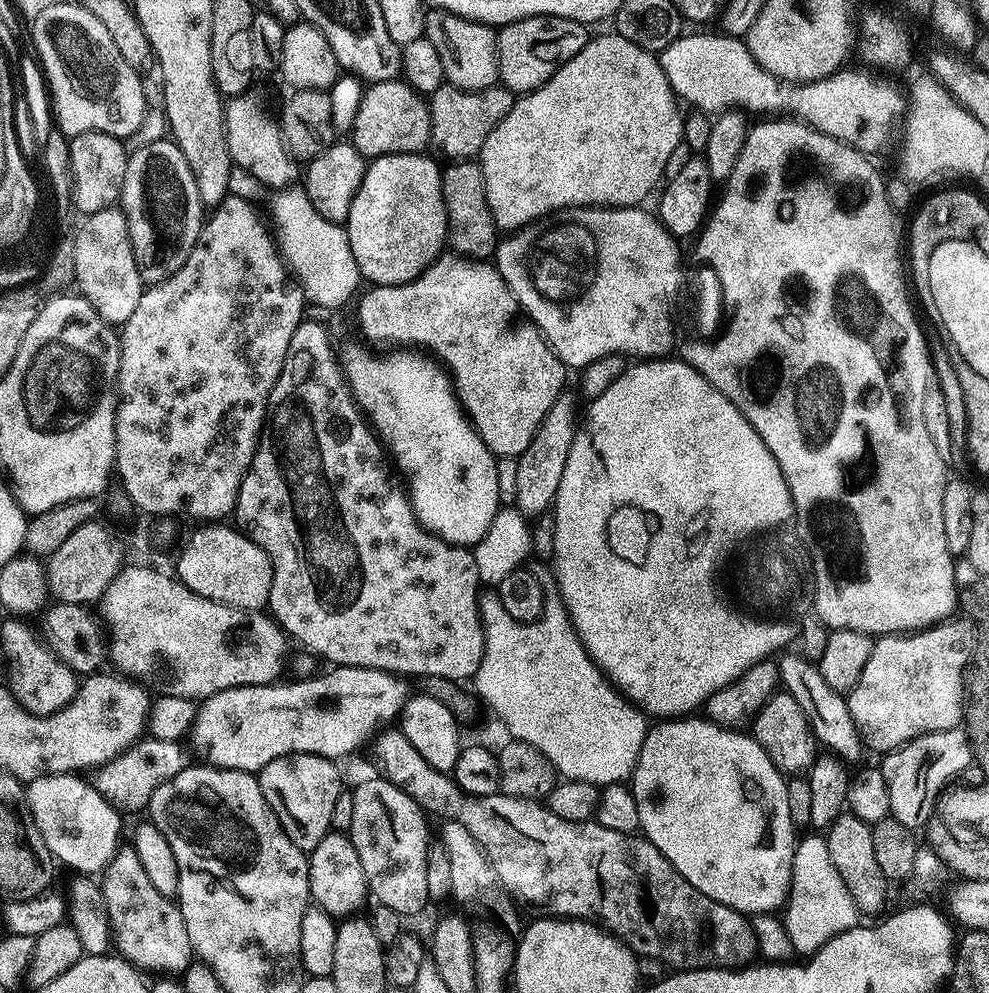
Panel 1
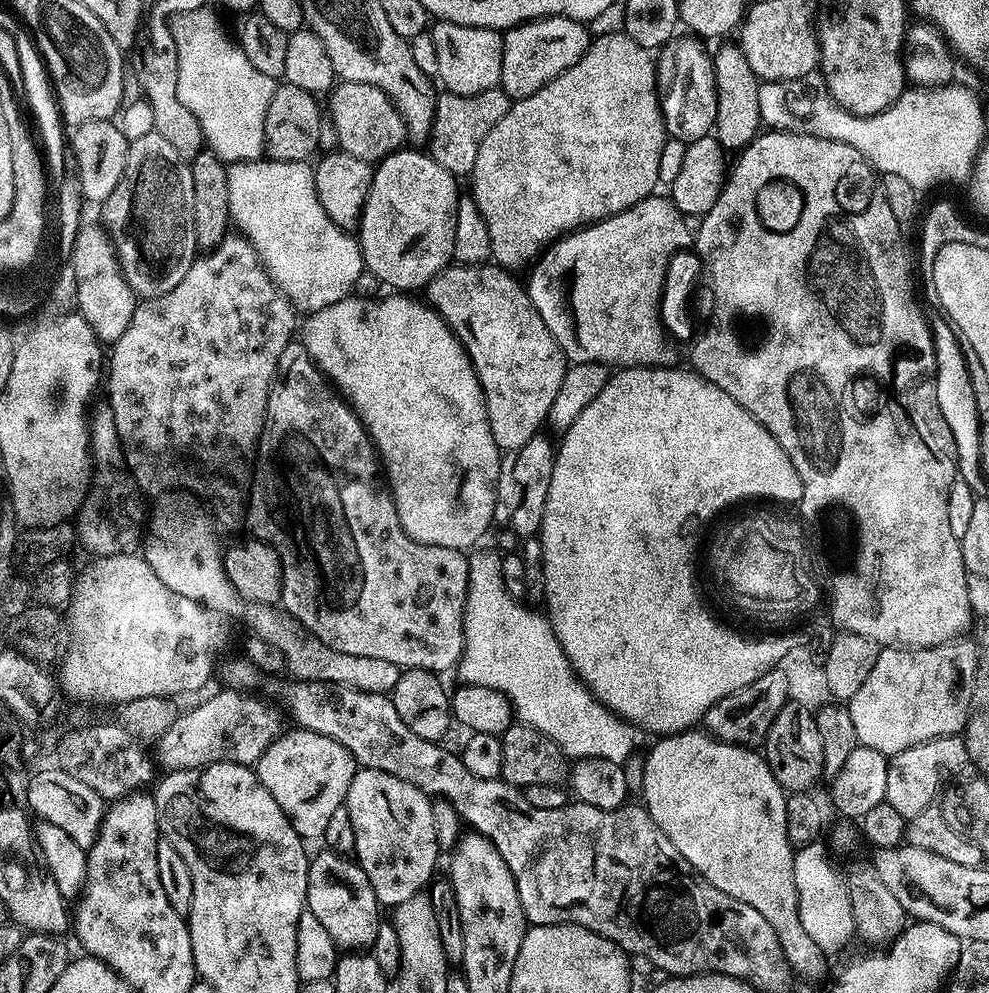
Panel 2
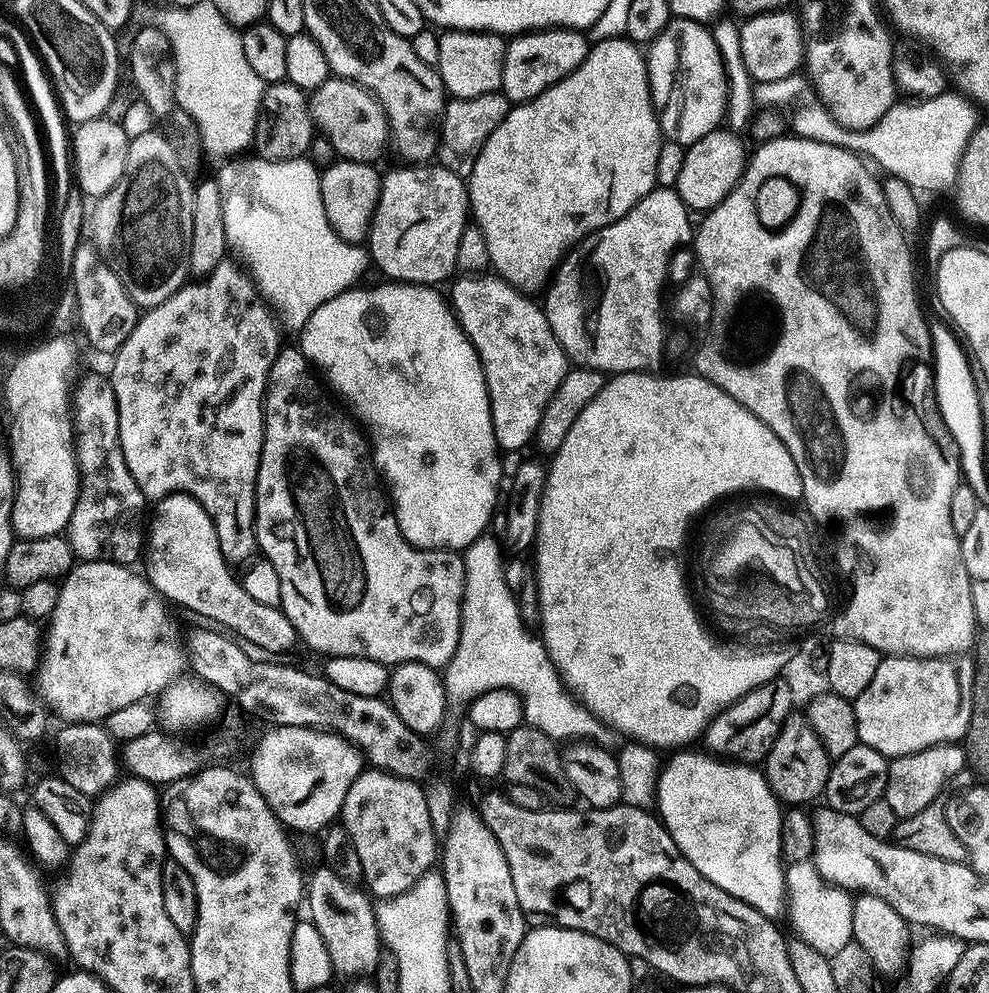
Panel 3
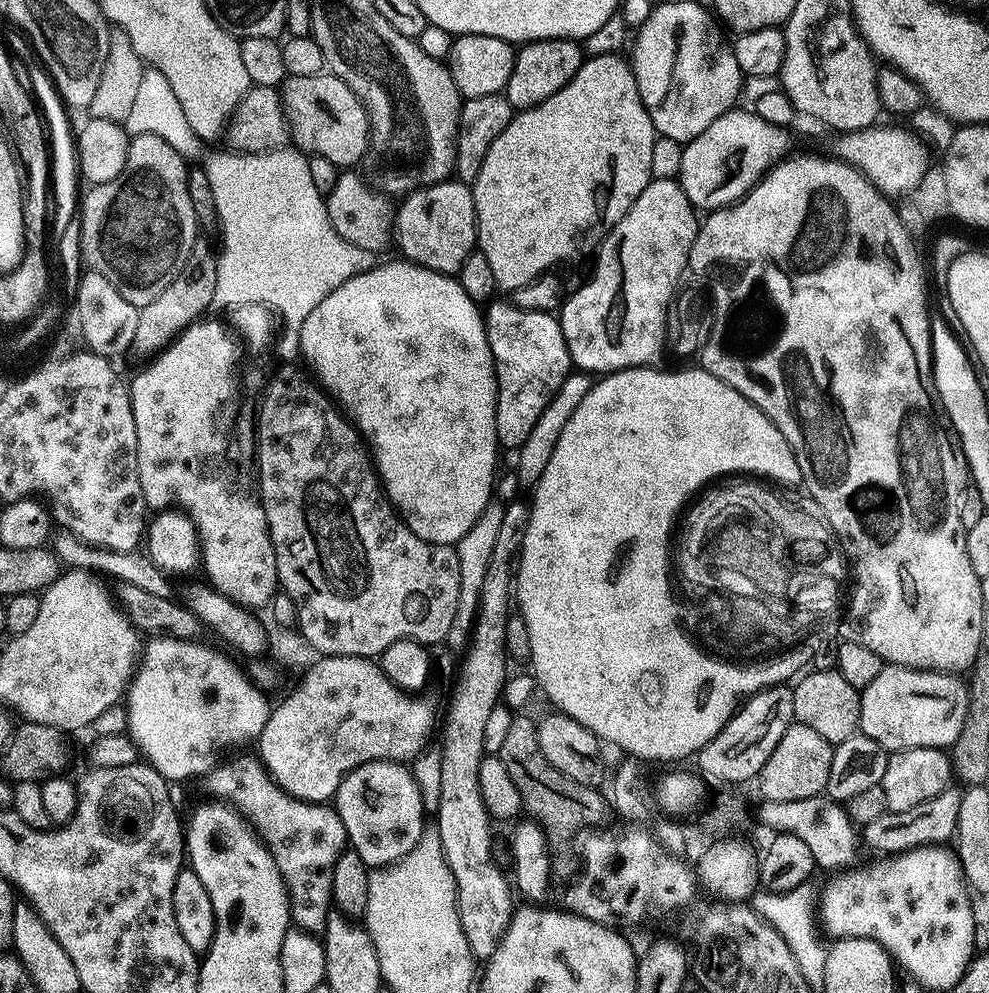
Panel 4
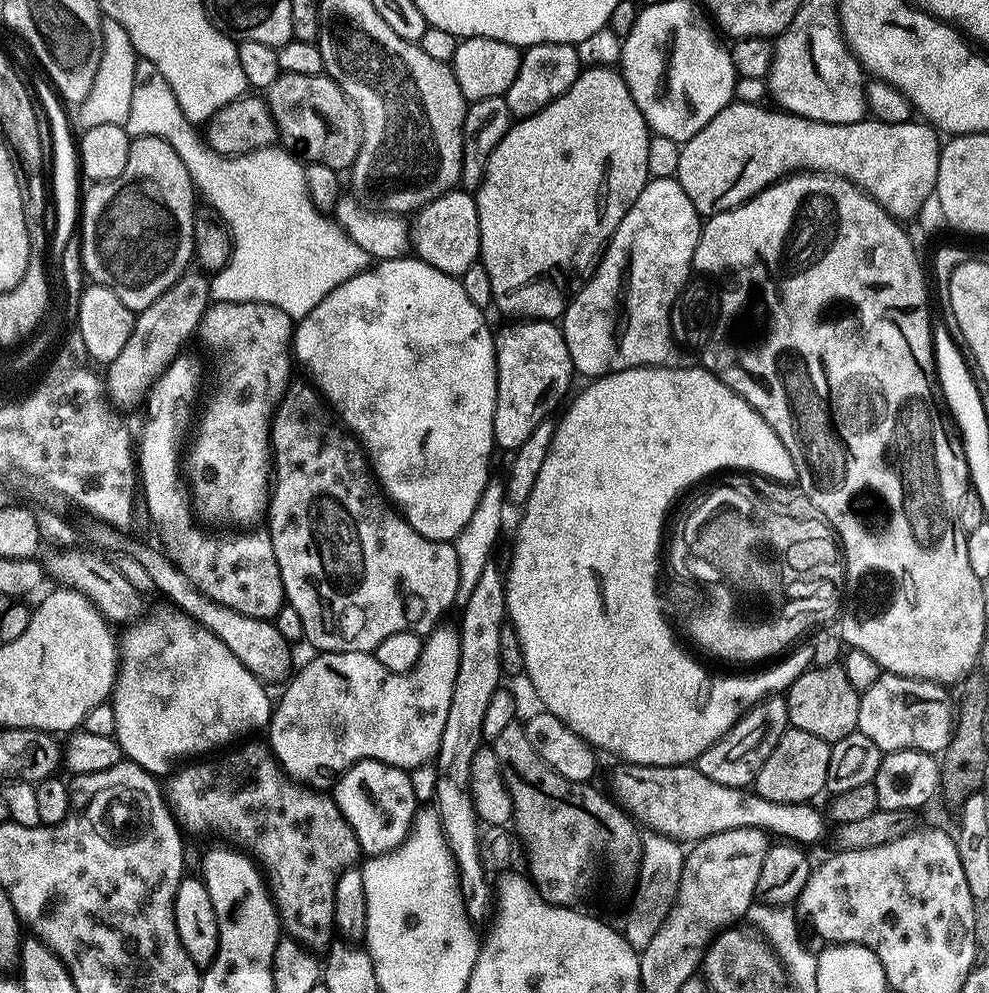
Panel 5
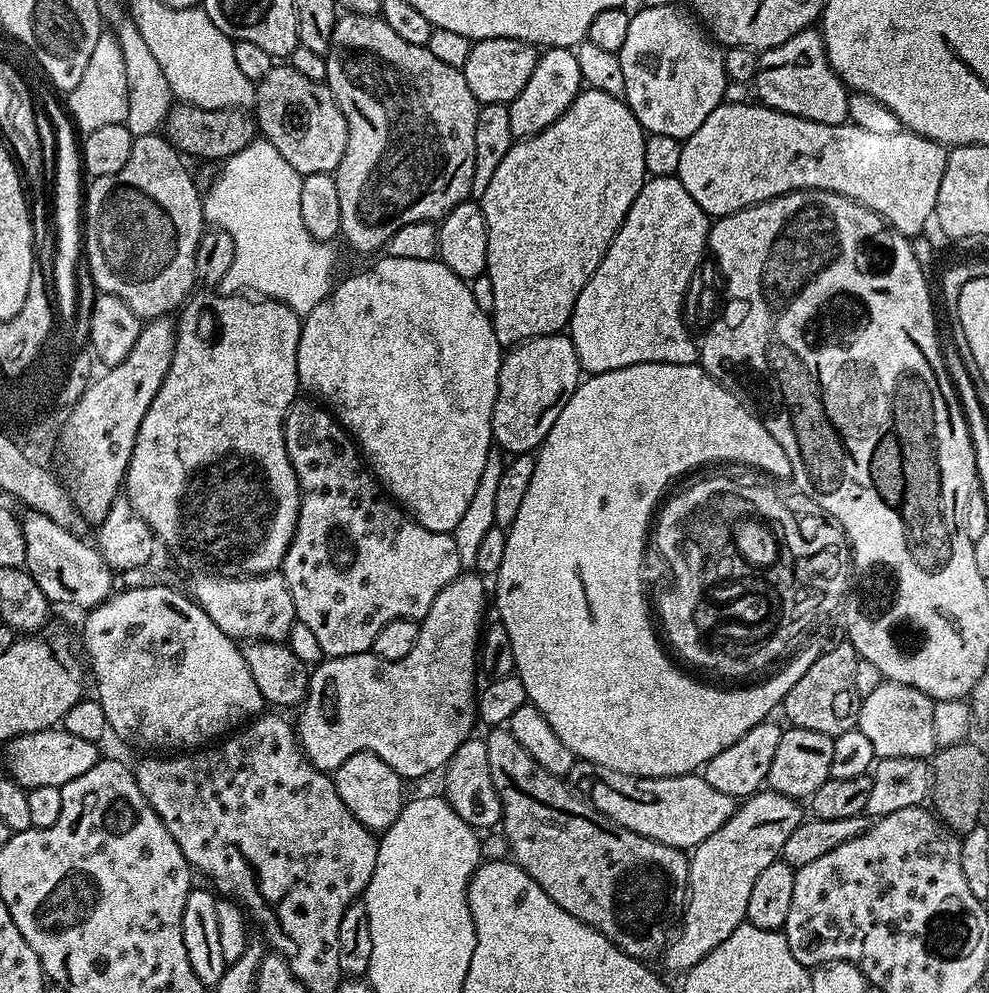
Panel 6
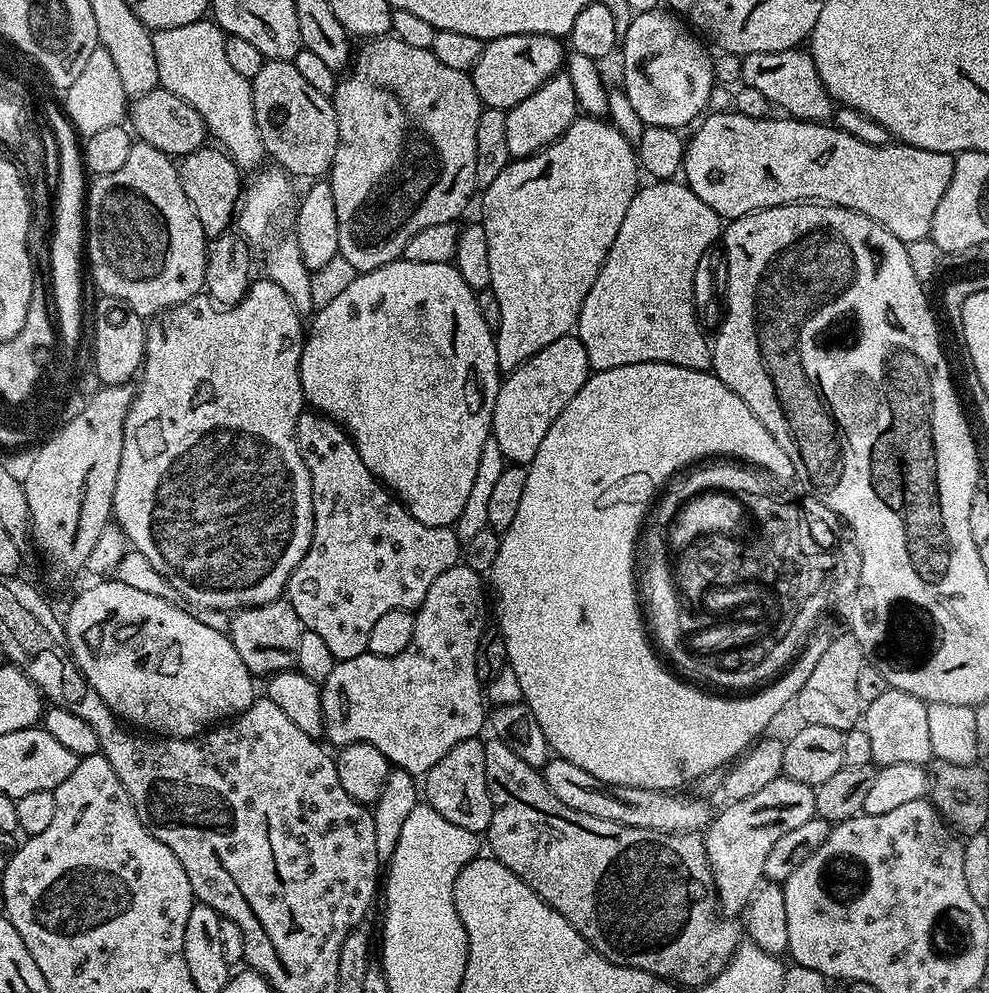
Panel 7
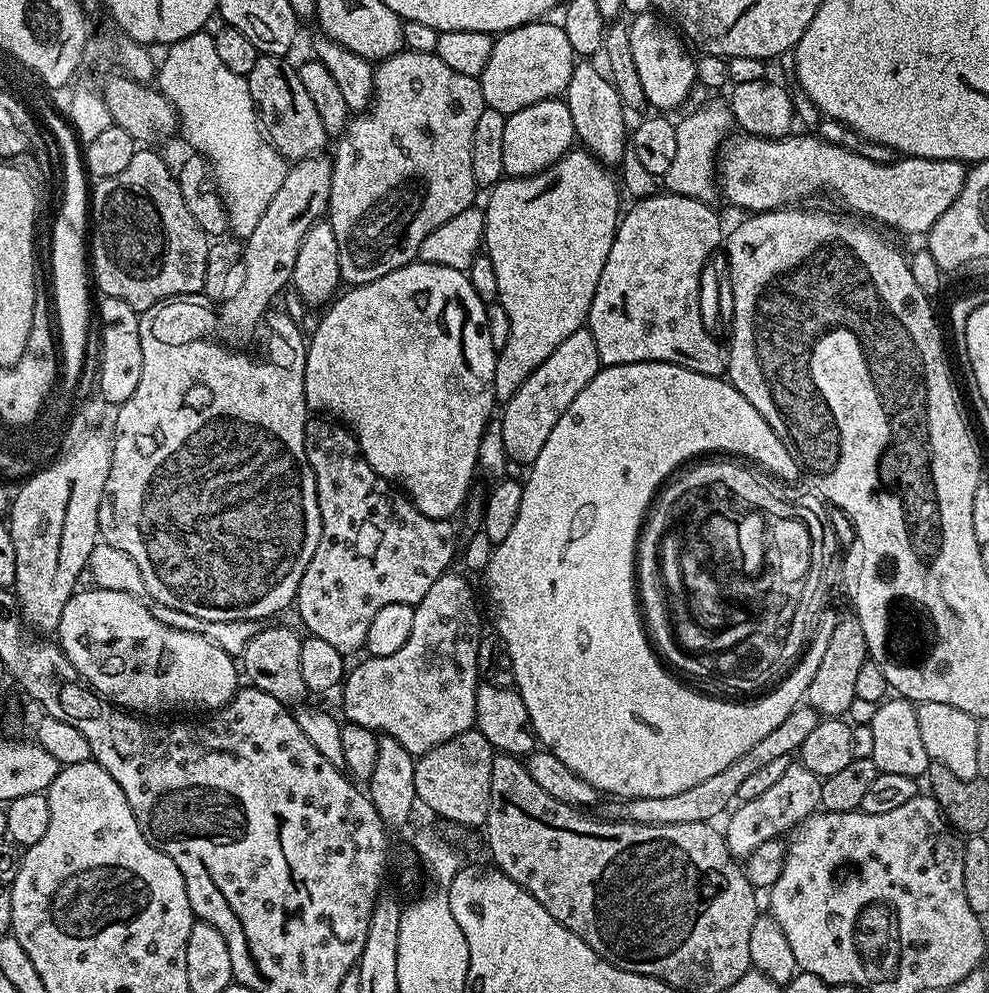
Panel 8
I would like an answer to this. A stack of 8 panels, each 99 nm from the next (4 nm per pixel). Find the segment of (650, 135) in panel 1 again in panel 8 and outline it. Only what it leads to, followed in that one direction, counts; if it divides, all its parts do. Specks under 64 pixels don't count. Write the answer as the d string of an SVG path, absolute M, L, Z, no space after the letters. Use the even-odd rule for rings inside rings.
M570 150L559 160L550 165L546 170L542 170L533 176L509 176L499 180L493 184L490 191L487 193L488 205L483 205L482 211L484 214L484 247L483 251L490 258L490 262L494 262L494 274L498 277L498 303L504 307L506 314L510 317L510 338L506 338L506 346L502 346L496 353L496 365L494 366L494 390L496 391L497 401L503 402L509 400L516 393L518 386L522 386L522 382L526 382L526 378L530 378L530 374L534 374L534 370L538 370L538 366L542 366L542 362L546 358L550 358L550 354L554 354L554 350L558 350L558 346L562 346L562 342L566 342L566 338L570 338L570 334L574 334L574 330L585 327L588 323L588 311L590 310L590 302L594 302L594 290L598 290L598 278L602 278L602 266L606 266L606 254L610 254L610 246L614 246L616 241L616 228L622 219L622 207L620 208L620 196L622 197L622 188L618 183L617 177L612 177L613 169L608 164L596 159L589 151Z

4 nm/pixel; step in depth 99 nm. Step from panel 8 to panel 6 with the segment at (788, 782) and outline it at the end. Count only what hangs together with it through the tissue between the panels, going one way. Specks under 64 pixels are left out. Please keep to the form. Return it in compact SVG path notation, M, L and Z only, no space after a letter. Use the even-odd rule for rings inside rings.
M761 790L747 797L737 807L735 814L721 828L714 830L710 838L706 838L698 847L691 849L688 856L688 890L682 915L678 920L680 933L673 935L662 949L662 961L672 972L683 974L692 969L710 950L717 948L738 926L746 920L746 902L750 902L750 889L758 879L758 874L766 870L783 853L786 838L794 834L794 830L802 822L799 799L783 796L771 790Z

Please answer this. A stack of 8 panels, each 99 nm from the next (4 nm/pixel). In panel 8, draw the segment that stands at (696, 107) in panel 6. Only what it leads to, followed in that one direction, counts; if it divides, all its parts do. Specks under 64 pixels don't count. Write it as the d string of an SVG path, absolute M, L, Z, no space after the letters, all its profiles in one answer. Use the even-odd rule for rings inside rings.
M651 11L631 17L629 36L635 69L638 70L647 103L653 104L656 107L653 109L656 110L678 107L691 94L692 87L695 89L698 84L696 60L688 53L689 45L663 19L657 18Z

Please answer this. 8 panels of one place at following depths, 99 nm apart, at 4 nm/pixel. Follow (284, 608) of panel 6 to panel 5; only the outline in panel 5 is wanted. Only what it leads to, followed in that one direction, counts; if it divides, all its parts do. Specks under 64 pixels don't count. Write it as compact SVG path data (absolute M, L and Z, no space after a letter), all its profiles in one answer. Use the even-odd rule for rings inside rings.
M181 354L157 378L147 394L147 419L138 439L138 484L142 490L144 487L144 504L160 535L159 547L197 591L238 614L275 621L278 613L286 606L286 597L282 574L274 558L274 546L267 531L236 534L233 540L224 540L219 544L214 537L199 532L204 530L193 522L189 493L181 487L178 461L182 450L180 434L188 420L188 403L196 394L197 380L191 358L188 354Z

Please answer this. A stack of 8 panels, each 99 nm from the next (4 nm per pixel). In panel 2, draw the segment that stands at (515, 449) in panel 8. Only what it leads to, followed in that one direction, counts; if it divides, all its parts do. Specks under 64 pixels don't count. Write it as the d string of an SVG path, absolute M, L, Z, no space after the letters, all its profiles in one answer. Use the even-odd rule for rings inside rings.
M492 262L453 263L439 272L426 286L430 302L428 304L434 309L436 316L452 329L453 336L464 345L468 359L472 362L472 369L480 379L490 430L494 434L494 442L501 450L515 450L526 446L526 442L530 442L530 438L534 438L545 427L550 406L554 406L554 397L558 395L562 378L568 369L564 351L532 305L527 287L521 281L519 284L512 276L515 275L509 269Z

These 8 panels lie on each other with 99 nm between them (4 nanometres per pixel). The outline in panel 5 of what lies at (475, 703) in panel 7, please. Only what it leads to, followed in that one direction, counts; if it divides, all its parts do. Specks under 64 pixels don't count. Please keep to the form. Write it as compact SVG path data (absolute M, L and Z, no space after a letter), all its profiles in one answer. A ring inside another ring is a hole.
M437 626L427 636L423 637L422 654L418 658L416 665L409 672L386 670L386 666L382 666L382 662L378 662L375 655L370 652L321 652L313 655L313 660L309 664L302 665L300 673L298 673L298 668L295 675L283 685L283 688L285 687L284 693L281 694L280 700L278 696L278 699L275 701L271 721L266 728L266 733L268 732L269 736L267 739L270 741L272 753L280 767L293 780L317 790L324 790L329 787L330 782L335 781L339 777L341 772L346 771L350 765L356 764L360 760L377 760L378 762L393 764L395 768L403 768L405 770L411 770L423 764L432 764L435 761L438 750L442 746L442 730L446 726L446 714L450 711L450 698L454 698L454 678L458 678L459 670L460 633L455 627L444 627Z

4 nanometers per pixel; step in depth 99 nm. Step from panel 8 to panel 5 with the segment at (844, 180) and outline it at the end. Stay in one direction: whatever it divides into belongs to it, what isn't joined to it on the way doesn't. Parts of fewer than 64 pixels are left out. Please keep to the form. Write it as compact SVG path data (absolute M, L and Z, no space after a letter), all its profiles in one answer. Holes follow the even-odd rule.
M733 102L706 123L702 130L698 130L694 138L680 144L678 170L674 178L682 186L682 190L686 190L690 202L694 202L701 217L707 218L745 204L762 189L787 175L799 172L829 172L834 176L842 176L855 186L863 188L872 199L877 200L891 216L901 222L919 217L916 215L919 214L920 207L935 193L942 140L931 124L922 120L882 123L871 118L852 124L827 124L807 120L806 117L791 112L774 110L760 108L756 104Z

